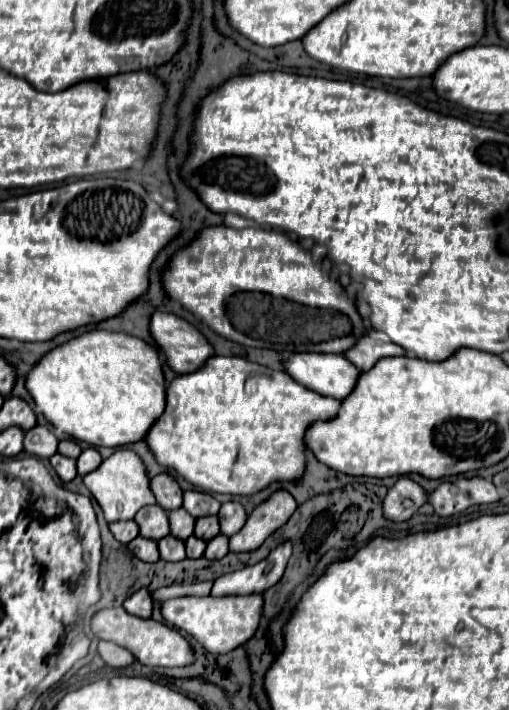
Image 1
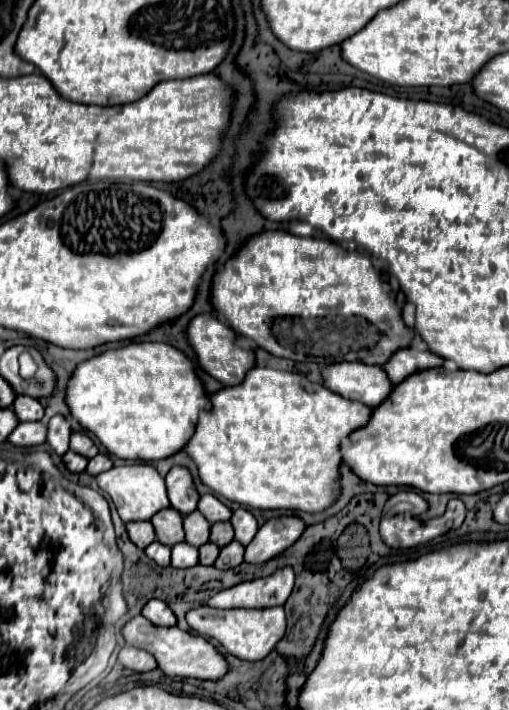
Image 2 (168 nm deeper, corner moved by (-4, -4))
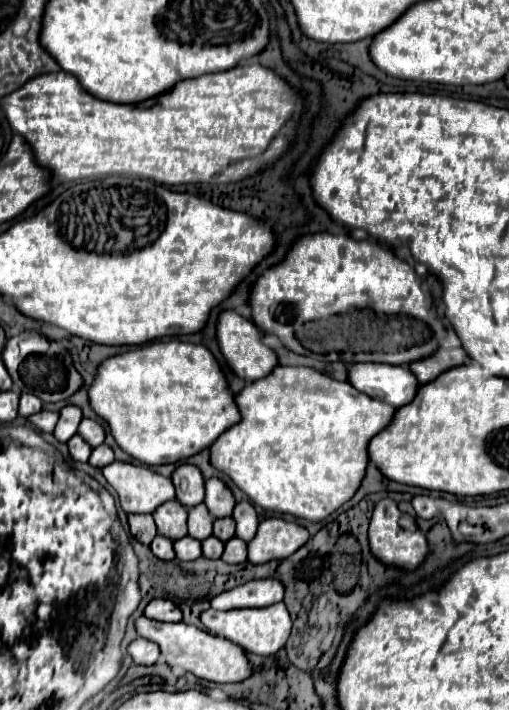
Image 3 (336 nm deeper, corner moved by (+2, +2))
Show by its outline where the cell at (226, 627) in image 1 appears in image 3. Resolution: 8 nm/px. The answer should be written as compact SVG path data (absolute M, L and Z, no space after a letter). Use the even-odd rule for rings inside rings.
M274 603L258 609L230 609L230 611L206 609L200 613L200 621L206 627L206 631L210 631L212 635L230 639L232 643L256 655L272 655L278 649L282 649L292 629L292 621L284 603Z

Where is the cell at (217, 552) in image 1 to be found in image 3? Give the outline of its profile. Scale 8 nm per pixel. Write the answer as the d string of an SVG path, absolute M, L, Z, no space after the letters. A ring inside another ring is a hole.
M232 537L224 543L224 553L220 557L226 563L244 563L246 561L246 543L240 537Z

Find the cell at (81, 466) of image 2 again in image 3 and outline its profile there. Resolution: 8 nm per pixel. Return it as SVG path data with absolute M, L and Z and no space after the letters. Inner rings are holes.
M74 435L66 445L68 445L70 457L72 457L74 461L80 461L80 463L86 463L86 461L88 461L88 457L90 457L90 453L92 453L92 447L86 445L86 441L82 441L82 437L76 437L76 435Z

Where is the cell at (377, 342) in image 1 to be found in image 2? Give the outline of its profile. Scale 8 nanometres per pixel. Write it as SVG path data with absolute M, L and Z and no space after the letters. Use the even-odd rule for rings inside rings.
M416 337L412 347L398 351L384 365L384 371L388 373L390 381L400 383L400 379L404 379L404 375L412 375L412 371L426 371L428 367L442 367L442 365L444 359L440 359L440 355L432 355L427 344Z

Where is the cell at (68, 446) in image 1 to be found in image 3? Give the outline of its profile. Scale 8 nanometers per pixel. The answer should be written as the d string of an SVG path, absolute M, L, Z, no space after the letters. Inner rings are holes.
M84 419L78 427L78 435L90 445L90 447L98 447L104 443L104 429L100 427L100 423L92 421L92 419Z

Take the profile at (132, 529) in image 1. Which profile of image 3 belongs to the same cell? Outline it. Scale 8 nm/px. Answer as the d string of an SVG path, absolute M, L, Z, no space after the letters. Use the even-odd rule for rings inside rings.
M128 515L128 523L132 537L142 545L150 545L150 541L156 537L156 525L152 515Z

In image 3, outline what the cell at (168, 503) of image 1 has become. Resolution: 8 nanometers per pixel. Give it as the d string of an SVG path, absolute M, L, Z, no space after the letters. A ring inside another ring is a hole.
M184 463L184 465L174 469L170 479L172 479L174 489L176 489L176 499L184 507L190 509L190 507L202 503L202 497L204 497L204 477L202 477L198 467L194 467L190 463Z

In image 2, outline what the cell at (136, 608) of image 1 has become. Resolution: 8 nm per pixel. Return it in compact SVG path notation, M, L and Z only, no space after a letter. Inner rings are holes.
M158 599L148 601L146 607L142 609L142 615L150 619L154 625L164 625L164 627L176 625L176 615L172 613L172 609L164 601L158 601Z

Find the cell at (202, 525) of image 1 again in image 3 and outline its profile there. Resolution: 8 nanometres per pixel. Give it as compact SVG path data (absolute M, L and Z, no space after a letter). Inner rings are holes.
M222 517L222 519L214 519L214 537L218 537L220 541L228 541L234 537L236 531L236 523L232 517Z

